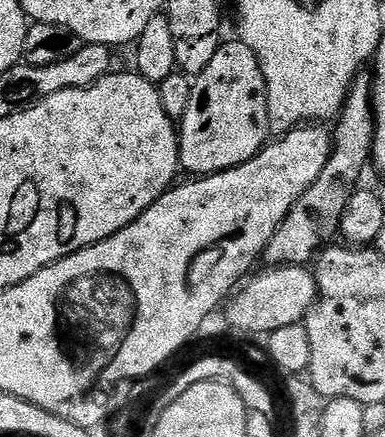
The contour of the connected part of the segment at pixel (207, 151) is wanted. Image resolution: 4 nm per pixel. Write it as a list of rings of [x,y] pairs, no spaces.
[[[232,38],[228,44],[227,41],[220,43],[217,54],[213,54],[213,59],[209,61],[209,66],[205,66],[205,70],[201,70],[201,74],[194,77],[191,89],[193,90],[193,95],[189,97],[189,107],[185,109],[183,119],[178,121],[177,124],[179,130],[179,166],[184,173],[191,172],[187,174],[195,178],[212,176],[218,172],[224,172],[249,162],[261,149],[267,147],[272,131],[269,126],[269,106],[267,105],[267,91],[265,90],[265,74],[261,74],[261,62],[257,62],[257,54],[253,54],[253,50],[249,46],[245,46],[242,40]]]

